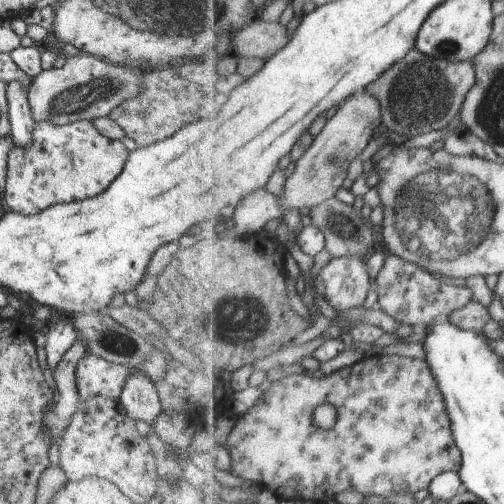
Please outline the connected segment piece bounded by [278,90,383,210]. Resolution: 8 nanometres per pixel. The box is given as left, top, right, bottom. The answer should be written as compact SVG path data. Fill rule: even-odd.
M365 90L359 96L351 96L351 100L347 100L347 104L343 104L343 108L339 108L339 112L326 122L323 130L311 143L310 149L295 164L293 174L286 180L284 193L278 199L282 210L287 208L298 210L309 208L311 210L314 206L332 199L337 194L337 190L343 186L343 180L345 180L347 172L349 172L351 162L367 148L367 144L371 142L371 138L373 138L376 129L382 122L383 117L380 100L374 94Z

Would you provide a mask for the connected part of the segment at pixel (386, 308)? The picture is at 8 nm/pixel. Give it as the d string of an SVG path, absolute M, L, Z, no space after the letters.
M391 254L385 258L384 266L375 280L379 292L376 307L415 329L426 328L433 323L448 319L458 309L466 307L473 298L471 288L439 282L437 278L433 278L433 273L421 265Z

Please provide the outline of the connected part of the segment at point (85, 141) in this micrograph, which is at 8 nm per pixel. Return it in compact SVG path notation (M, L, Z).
M88 119L63 126L47 121L34 123L31 140L28 147L13 146L8 151L1 199L5 210L22 215L37 214L52 204L82 201L98 195L117 178L129 154L121 141L99 134Z

